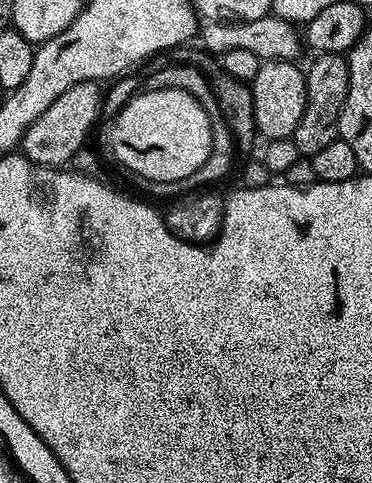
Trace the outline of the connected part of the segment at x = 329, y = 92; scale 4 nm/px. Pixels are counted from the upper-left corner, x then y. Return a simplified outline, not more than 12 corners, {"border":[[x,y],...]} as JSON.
{"border":[[342,53],[311,58],[291,135],[312,158],[334,143],[350,87]]}

